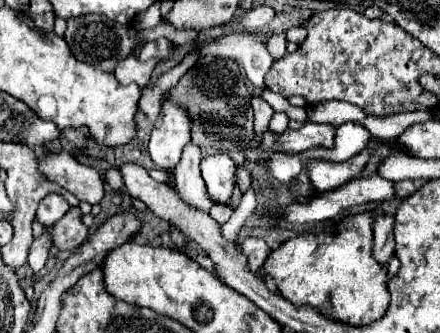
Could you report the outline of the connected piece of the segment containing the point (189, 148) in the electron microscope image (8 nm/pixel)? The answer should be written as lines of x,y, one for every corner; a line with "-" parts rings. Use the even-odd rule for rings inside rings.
194,143
186,145
186,149
182,151
182,161
178,161
178,165
174,167
174,189
188,205
198,207
202,211
210,211
212,201
200,175
200,161
200,147

